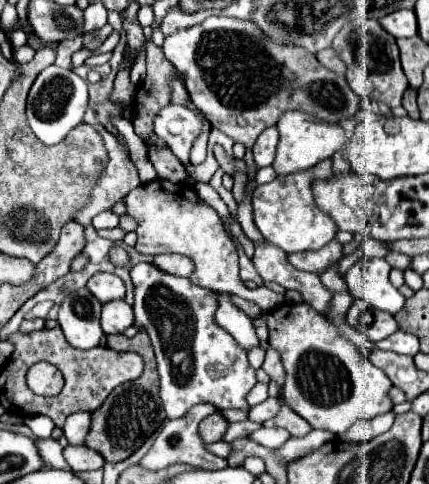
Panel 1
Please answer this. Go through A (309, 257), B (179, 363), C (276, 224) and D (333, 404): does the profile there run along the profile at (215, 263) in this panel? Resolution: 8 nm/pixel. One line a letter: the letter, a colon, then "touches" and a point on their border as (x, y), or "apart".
A: apart
B: touches (200, 286)
C: apart
D: touches (274, 307)

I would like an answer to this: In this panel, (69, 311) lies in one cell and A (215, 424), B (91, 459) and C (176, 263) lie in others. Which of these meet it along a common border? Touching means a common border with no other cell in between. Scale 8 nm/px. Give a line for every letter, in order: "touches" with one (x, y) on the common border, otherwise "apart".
A: apart
B: apart
C: apart

